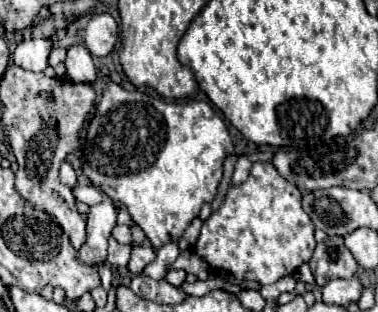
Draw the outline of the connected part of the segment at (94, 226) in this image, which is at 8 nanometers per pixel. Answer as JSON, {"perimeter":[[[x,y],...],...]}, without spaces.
{"perimeter":[[[111,200],[91,206],[87,214],[87,242],[77,250],[77,258],[85,264],[99,266],[107,258],[107,240],[115,226],[115,206]]]}

